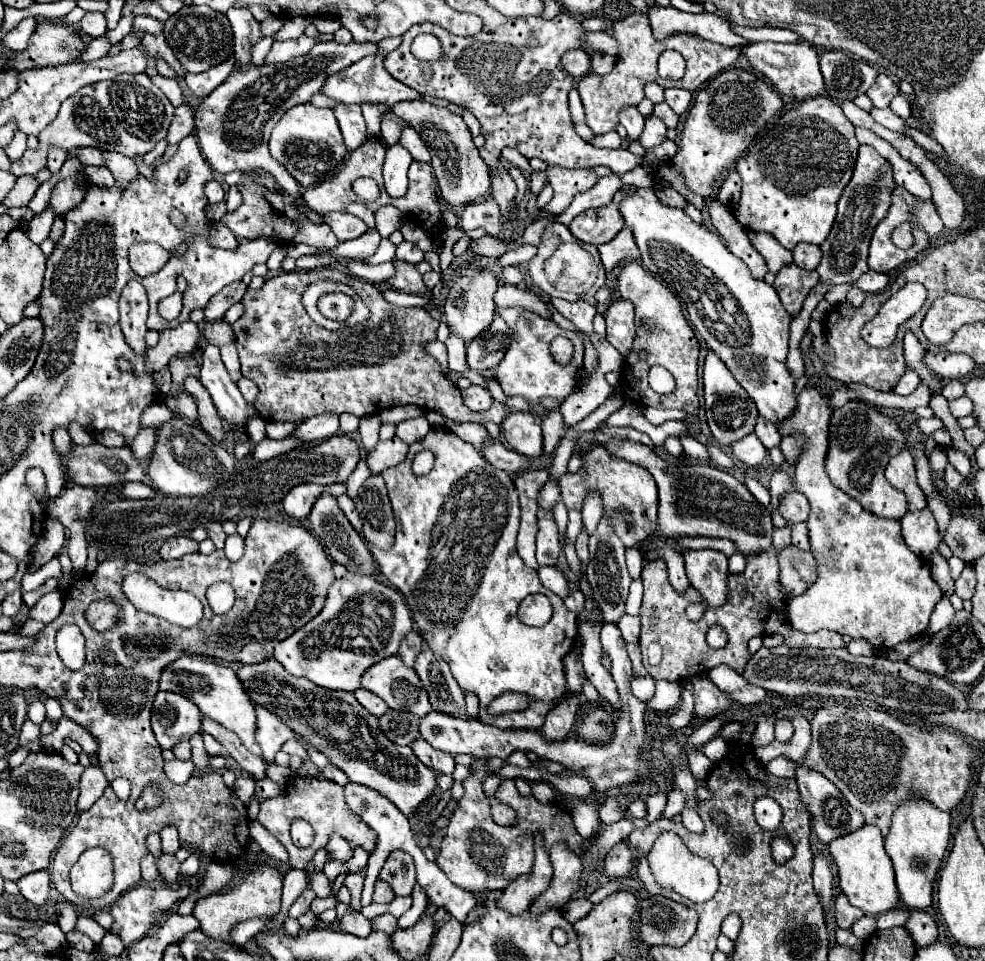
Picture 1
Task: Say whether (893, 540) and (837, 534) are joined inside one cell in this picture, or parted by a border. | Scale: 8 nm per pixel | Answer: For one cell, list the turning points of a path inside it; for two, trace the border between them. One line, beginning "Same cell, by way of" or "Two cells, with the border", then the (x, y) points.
Same cell, by way of (865, 540)

